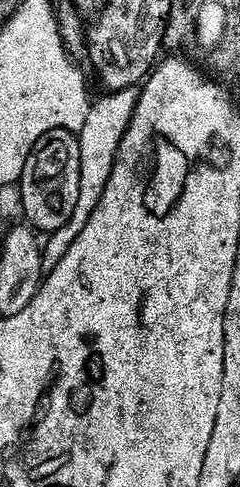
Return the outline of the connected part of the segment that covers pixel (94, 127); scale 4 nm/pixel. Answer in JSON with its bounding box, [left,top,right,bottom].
[43,88,139,272]

